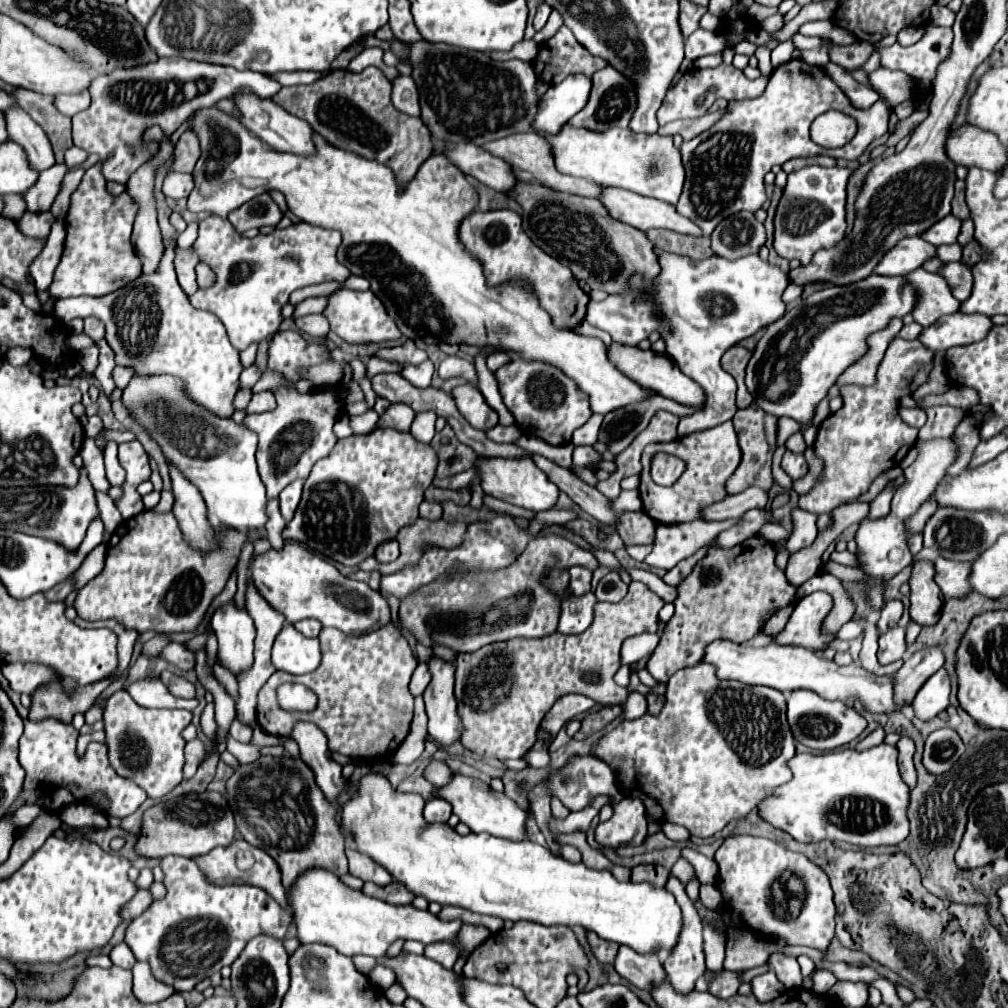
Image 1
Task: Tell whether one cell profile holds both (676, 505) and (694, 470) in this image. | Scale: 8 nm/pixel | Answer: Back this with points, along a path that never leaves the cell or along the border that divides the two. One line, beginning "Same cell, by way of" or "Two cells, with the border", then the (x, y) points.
Same cell, by way of (679, 506), (688, 481)

